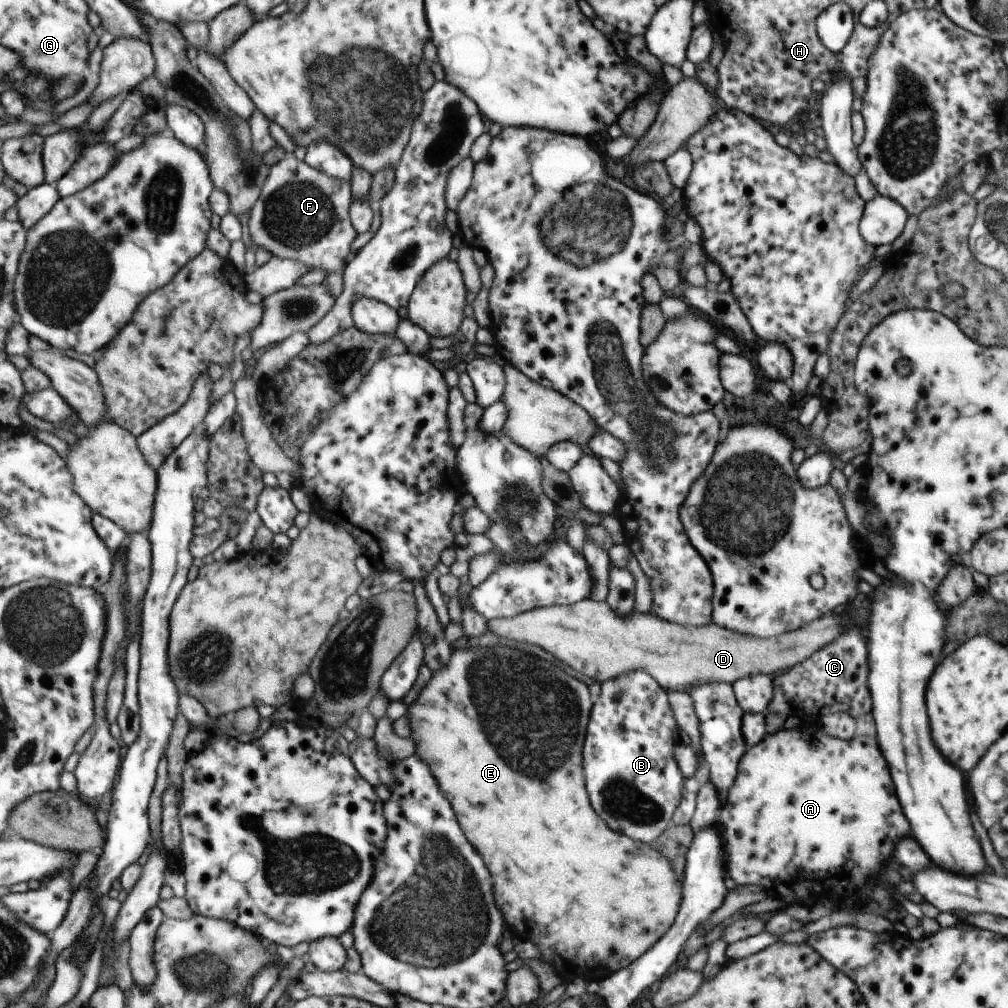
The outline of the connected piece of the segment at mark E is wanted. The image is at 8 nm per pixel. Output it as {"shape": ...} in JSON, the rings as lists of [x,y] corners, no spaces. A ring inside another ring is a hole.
{"shape":[[[463,640],[453,646],[445,666],[432,672],[427,684],[420,688],[417,697],[411,704],[406,705],[404,716],[409,721],[408,738],[414,745],[413,755],[428,765],[435,782],[439,784],[440,791],[451,802],[453,812],[456,813],[456,821],[461,824],[461,828],[465,828],[465,836],[473,840],[470,842],[473,848],[477,848],[481,860],[489,864],[489,872],[493,872],[495,903],[515,936],[531,941],[538,948],[539,959],[542,961],[547,961],[553,968],[572,970],[577,976],[587,974],[591,968],[597,966],[605,968],[610,973],[621,970],[633,960],[639,959],[649,947],[655,946],[671,929],[683,894],[683,884],[677,880],[675,870],[660,852],[651,845],[634,841],[624,833],[613,831],[591,808],[581,774],[581,744],[591,710],[587,686],[537,656],[525,654],[515,648],[499,646],[499,643],[482,647],[476,645]]]}

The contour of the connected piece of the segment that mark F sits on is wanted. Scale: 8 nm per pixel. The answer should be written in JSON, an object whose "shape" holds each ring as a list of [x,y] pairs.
{"shape":[[[286,153],[285,160],[283,163],[279,163],[271,166],[271,170],[268,176],[268,182],[263,187],[261,198],[257,201],[257,204],[252,208],[251,214],[248,220],[248,228],[250,238],[252,242],[258,247],[261,246],[263,249],[268,250],[273,256],[282,259],[300,260],[305,265],[311,268],[328,270],[330,275],[327,280],[324,281],[329,288],[330,293],[338,299],[338,296],[343,292],[344,289],[344,270],[348,266],[348,262],[353,260],[354,253],[352,252],[352,244],[356,240],[358,235],[353,228],[352,216],[350,215],[350,208],[352,207],[352,183],[348,180],[338,179],[332,177],[329,173],[323,172],[321,169],[315,168],[313,165],[307,163],[305,160],[297,160],[293,153]]]}

